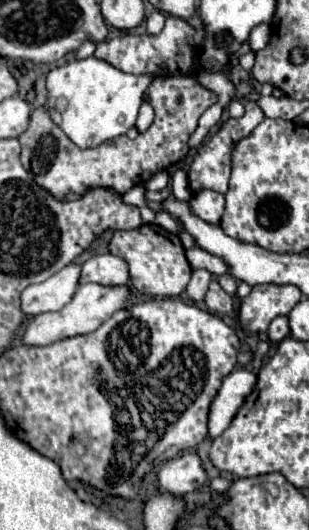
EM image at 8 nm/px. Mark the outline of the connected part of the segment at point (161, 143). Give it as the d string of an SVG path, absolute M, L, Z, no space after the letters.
M196 76L154 78L154 82L148 86L148 102L156 112L152 126L134 140L128 136L118 136L86 150L80 150L52 122L46 108L36 108L30 116L30 128L18 138L22 142L22 166L56 198L64 198L66 192L84 194L88 188L96 186L112 188L114 192L124 194L130 190L130 186L144 186L156 172L166 170L188 154L188 136L196 130L202 112L216 100L218 96L200 86Z

